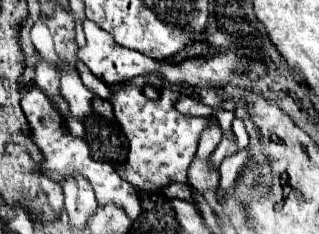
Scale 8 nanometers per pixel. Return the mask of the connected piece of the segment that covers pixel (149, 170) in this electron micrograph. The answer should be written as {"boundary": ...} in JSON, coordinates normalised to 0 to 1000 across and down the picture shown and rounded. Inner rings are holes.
{"boundary":[[[448,312],[436,329],[373,355],[373,380],[342,423],[342,440],[354,449],[361,509],[379,534],[379,551],[404,603],[398,679],[361,697],[354,714],[367,722],[373,756],[392,756],[392,774],[404,774],[423,808],[436,808],[448,825],[505,825],[536,782],[592,774],[592,739],[586,739],[592,705],[605,697],[605,679],[618,662],[624,585],[630,585],[636,551],[655,543],[661,509],[574,491],[549,466],[549,432],[567,415],[592,415],[592,423],[630,440],[630,423],[618,406],[580,397],[586,372],[592,372],[592,355],[536,355],[505,312]],[[480,321],[505,346],[505,372],[492,372],[492,389],[498,389],[492,423],[467,423],[448,397],[455,363],[467,363],[467,329],[480,329]]]}

